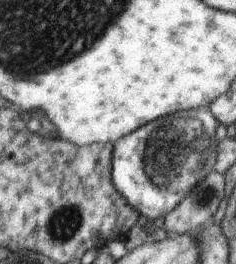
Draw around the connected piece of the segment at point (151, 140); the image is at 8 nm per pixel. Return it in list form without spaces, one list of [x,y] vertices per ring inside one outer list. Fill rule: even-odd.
[[[207,107],[192,111],[179,111],[173,116],[165,116],[161,120],[153,120],[145,126],[126,134],[113,144],[111,155],[112,181],[115,188],[125,200],[141,215],[148,219],[163,218],[187,196],[188,192],[201,182],[211,171],[216,162],[216,146],[214,128],[218,120],[212,116]]]

